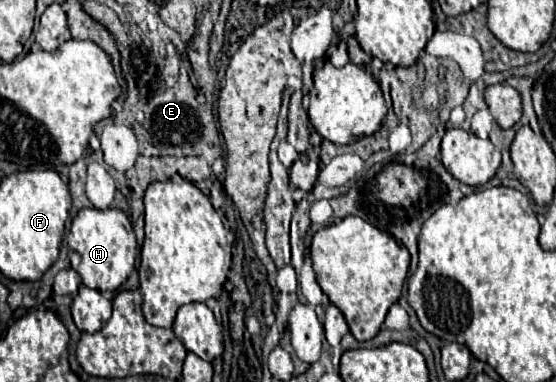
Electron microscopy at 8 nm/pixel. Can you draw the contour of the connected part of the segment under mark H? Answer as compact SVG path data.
M81 208L71 222L67 244L69 244L71 268L81 274L83 284L89 288L101 292L117 290L135 268L135 258L137 258L135 232L129 218L121 210Z

